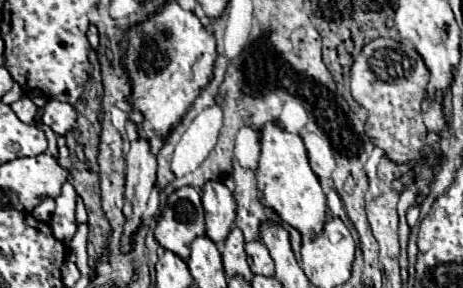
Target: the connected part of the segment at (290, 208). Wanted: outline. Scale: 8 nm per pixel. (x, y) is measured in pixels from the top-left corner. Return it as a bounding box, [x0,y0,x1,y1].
[256,121,328,237]

